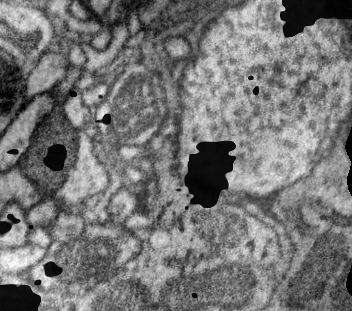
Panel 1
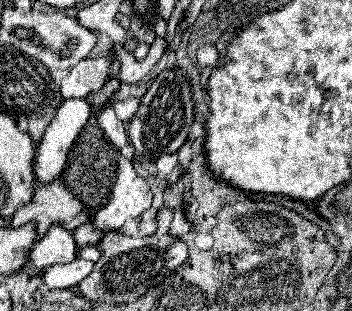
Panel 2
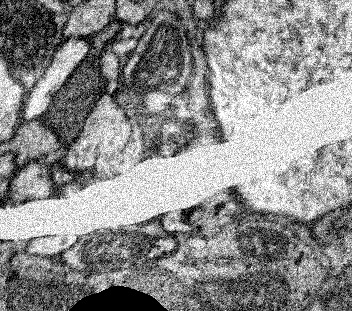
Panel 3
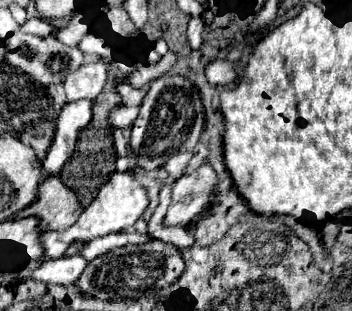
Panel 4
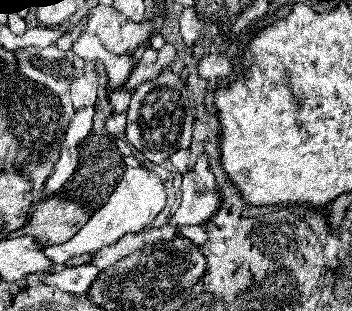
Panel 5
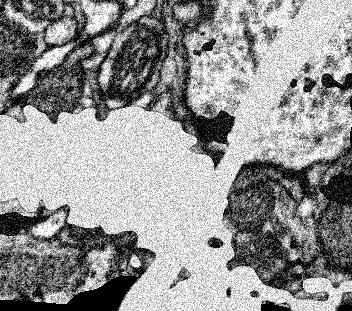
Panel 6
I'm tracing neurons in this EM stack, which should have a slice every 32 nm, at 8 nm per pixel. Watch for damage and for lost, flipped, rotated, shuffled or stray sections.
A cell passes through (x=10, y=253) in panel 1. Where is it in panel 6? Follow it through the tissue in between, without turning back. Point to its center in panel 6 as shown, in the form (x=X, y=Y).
(x=49, y=228)

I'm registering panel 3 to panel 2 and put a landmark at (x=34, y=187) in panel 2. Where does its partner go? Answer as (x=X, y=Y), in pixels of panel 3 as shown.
(x=14, y=126)

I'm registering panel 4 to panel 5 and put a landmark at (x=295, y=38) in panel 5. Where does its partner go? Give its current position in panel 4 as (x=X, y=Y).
(x=300, y=41)

